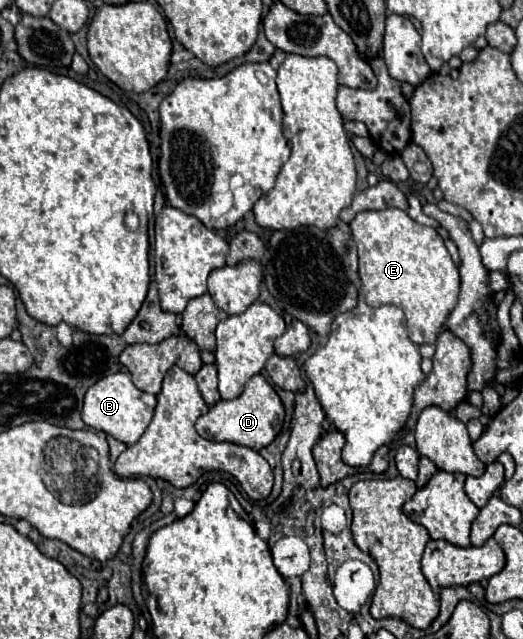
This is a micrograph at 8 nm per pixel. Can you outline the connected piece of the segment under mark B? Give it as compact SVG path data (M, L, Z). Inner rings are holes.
M116 372L112 376L100 378L96 384L88 388L82 408L82 420L90 428L102 430L104 434L114 436L124 444L136 444L154 416L154 406L156 406L154 394L138 390L128 372Z

